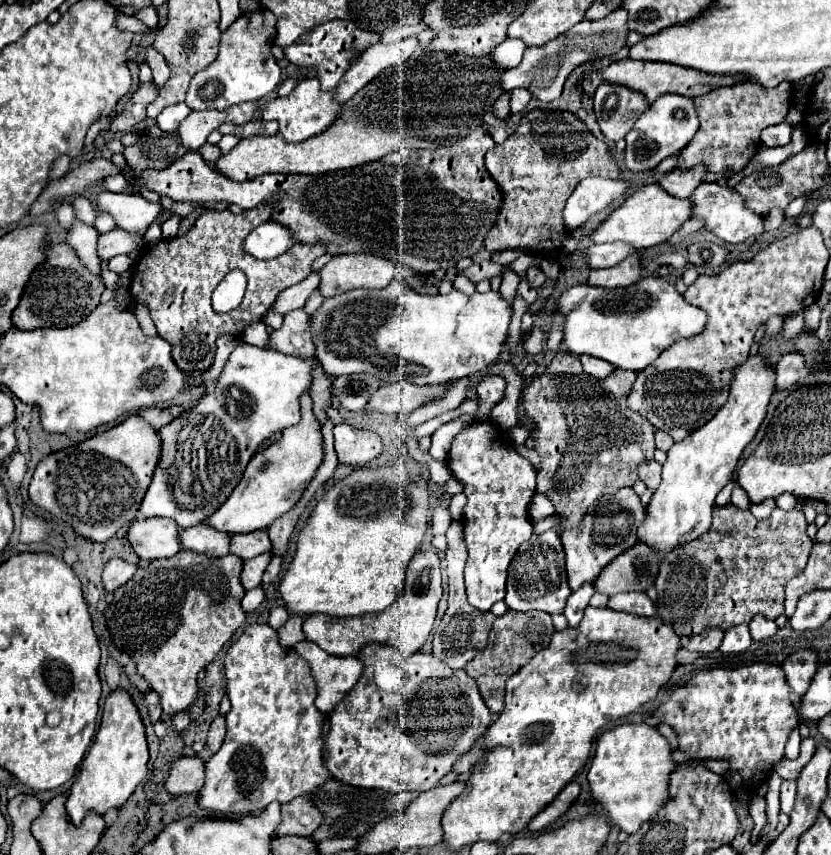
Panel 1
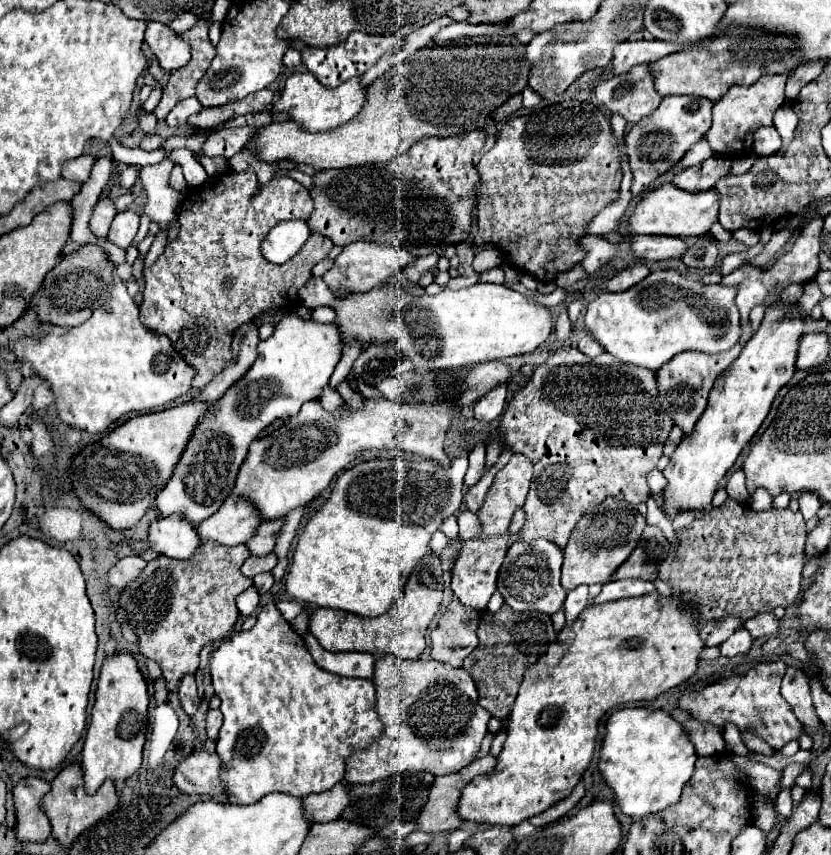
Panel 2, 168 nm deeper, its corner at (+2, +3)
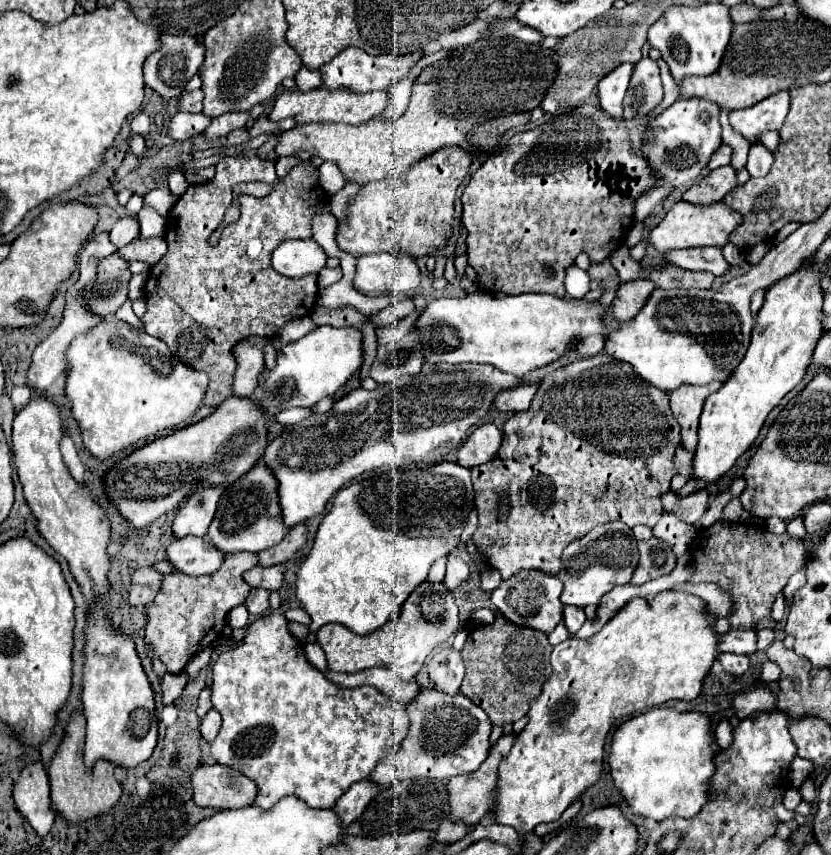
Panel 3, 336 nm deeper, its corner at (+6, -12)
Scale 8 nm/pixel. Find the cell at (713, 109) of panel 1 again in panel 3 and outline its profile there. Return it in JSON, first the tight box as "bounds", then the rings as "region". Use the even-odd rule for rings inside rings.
{"bounds":[729,92,789,144],"region":[[[777,92],[761,102],[757,102],[755,106],[749,106],[749,108],[743,108],[743,110],[733,110],[729,112],[729,120],[731,120],[731,126],[735,132],[739,132],[741,136],[745,136],[751,144],[759,140],[759,134],[765,132],[765,130],[779,130],[783,126],[783,120],[789,112],[789,92]]]}

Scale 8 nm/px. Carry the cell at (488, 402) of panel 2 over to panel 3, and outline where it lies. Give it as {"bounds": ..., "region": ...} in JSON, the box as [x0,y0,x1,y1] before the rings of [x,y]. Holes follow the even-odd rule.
{"bounds":[457,422,501,468],"region":[[[487,422],[469,434],[469,438],[457,452],[457,460],[461,466],[473,468],[491,460],[499,452],[499,446],[501,446],[501,432],[495,428],[493,422]]]}

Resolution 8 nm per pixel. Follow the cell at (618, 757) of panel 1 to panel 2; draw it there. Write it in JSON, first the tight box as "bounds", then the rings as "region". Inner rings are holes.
{"bounds":[599,707,695,819],"region":[[[625,707],[615,711],[607,721],[599,771],[613,789],[621,811],[633,819],[643,819],[679,803],[683,787],[691,781],[695,761],[695,745],[687,731],[661,709]]]}

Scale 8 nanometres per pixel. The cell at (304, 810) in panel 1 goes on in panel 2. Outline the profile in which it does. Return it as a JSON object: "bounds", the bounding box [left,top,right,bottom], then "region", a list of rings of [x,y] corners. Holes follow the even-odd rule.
{"bounds":[303,781,349,823],"region":[[[341,781],[329,791],[303,797],[303,801],[305,801],[305,813],[307,813],[309,821],[313,821],[313,823],[333,821],[333,819],[341,817],[343,809],[349,805],[349,785],[345,781]]]}

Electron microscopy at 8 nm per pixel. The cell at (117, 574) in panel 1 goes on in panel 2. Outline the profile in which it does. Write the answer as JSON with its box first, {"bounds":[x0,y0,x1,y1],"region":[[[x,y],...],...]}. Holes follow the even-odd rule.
{"bounds":[109,555,147,589],"region":[[[131,555],[131,557],[121,559],[109,571],[109,585],[115,589],[125,589],[127,585],[131,585],[141,575],[145,565],[147,565],[147,561],[143,561],[139,555]]]}

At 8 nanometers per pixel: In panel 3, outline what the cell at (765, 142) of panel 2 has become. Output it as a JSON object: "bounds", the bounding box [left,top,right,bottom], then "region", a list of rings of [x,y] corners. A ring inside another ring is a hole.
{"bounds":[747,144,775,178],"region":[[[751,144],[749,150],[749,160],[747,160],[747,170],[753,178],[761,178],[767,176],[767,172],[771,170],[771,164],[775,162],[775,156],[771,150],[767,150],[763,144]]]}

